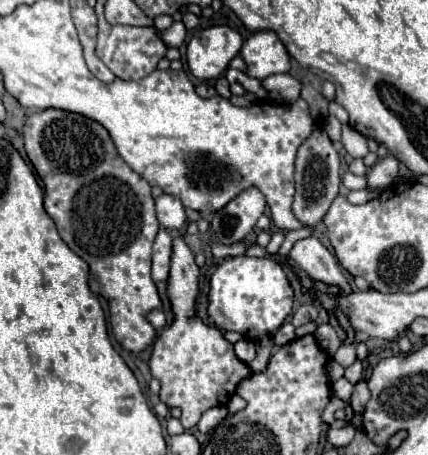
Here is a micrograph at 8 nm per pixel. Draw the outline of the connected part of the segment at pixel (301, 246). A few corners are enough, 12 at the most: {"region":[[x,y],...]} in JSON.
{"region":[[316,237],[296,241],[290,251],[310,277],[350,285],[338,259]]}

